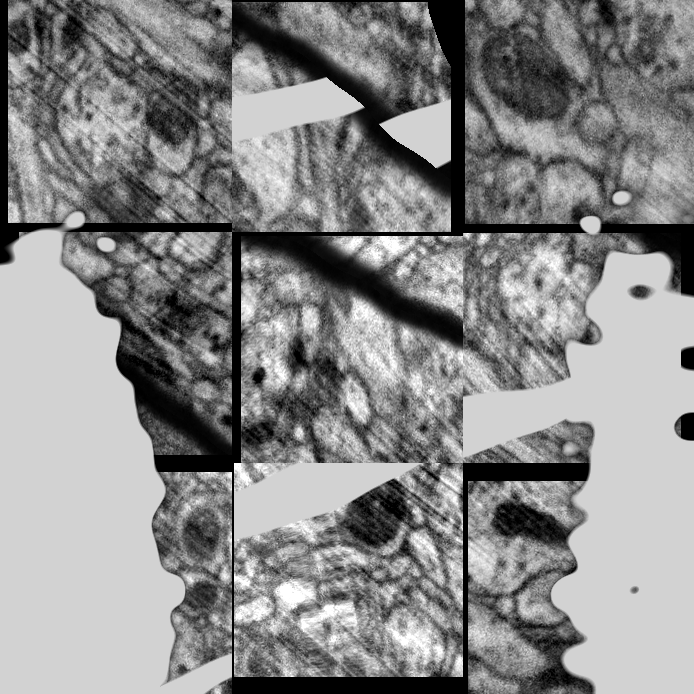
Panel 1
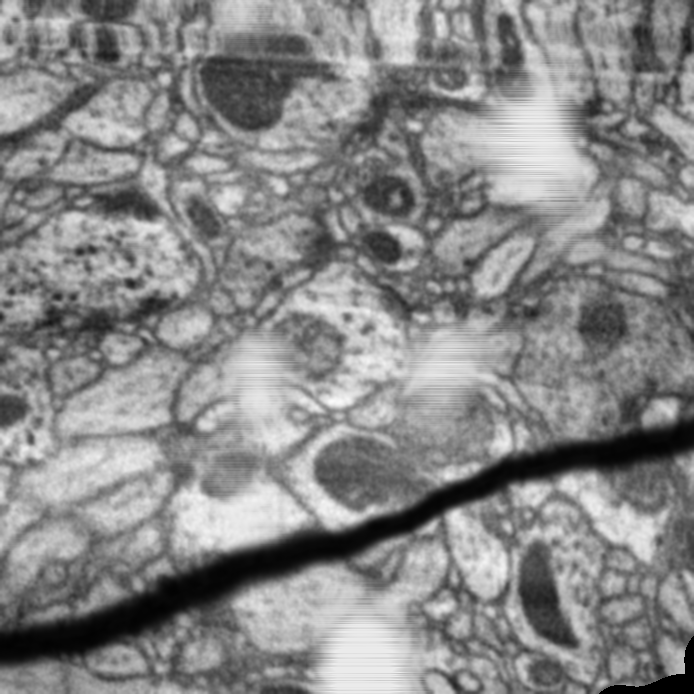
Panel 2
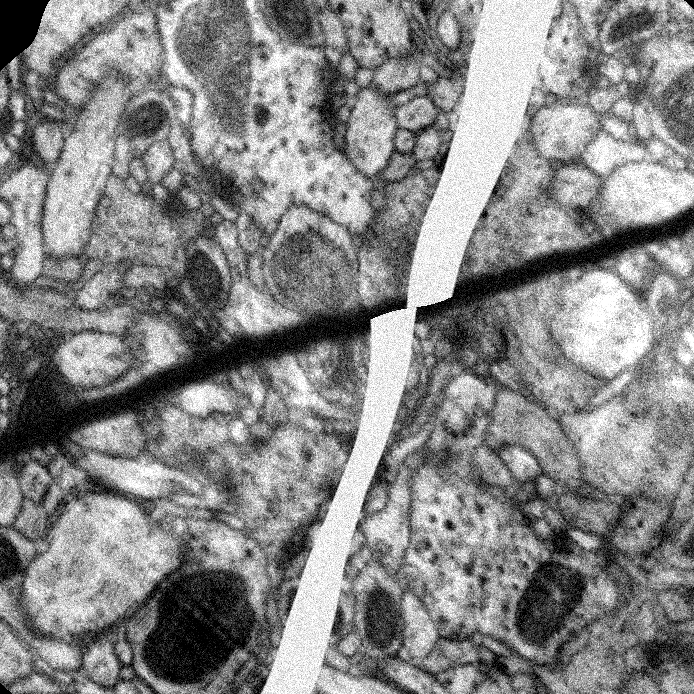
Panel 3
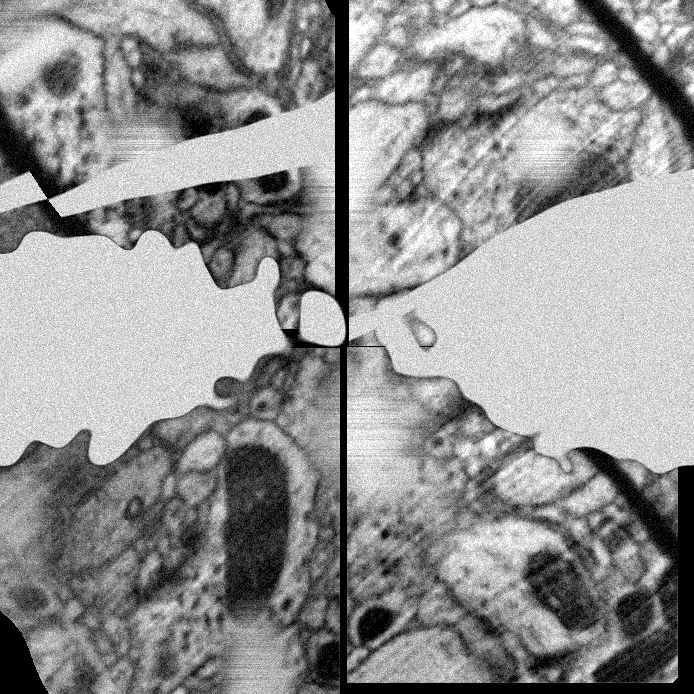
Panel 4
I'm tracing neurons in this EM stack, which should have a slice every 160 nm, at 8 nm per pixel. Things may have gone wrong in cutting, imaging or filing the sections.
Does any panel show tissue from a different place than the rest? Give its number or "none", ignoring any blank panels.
none

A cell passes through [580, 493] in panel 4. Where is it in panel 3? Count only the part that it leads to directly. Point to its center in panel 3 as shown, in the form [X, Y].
[144, 479]

